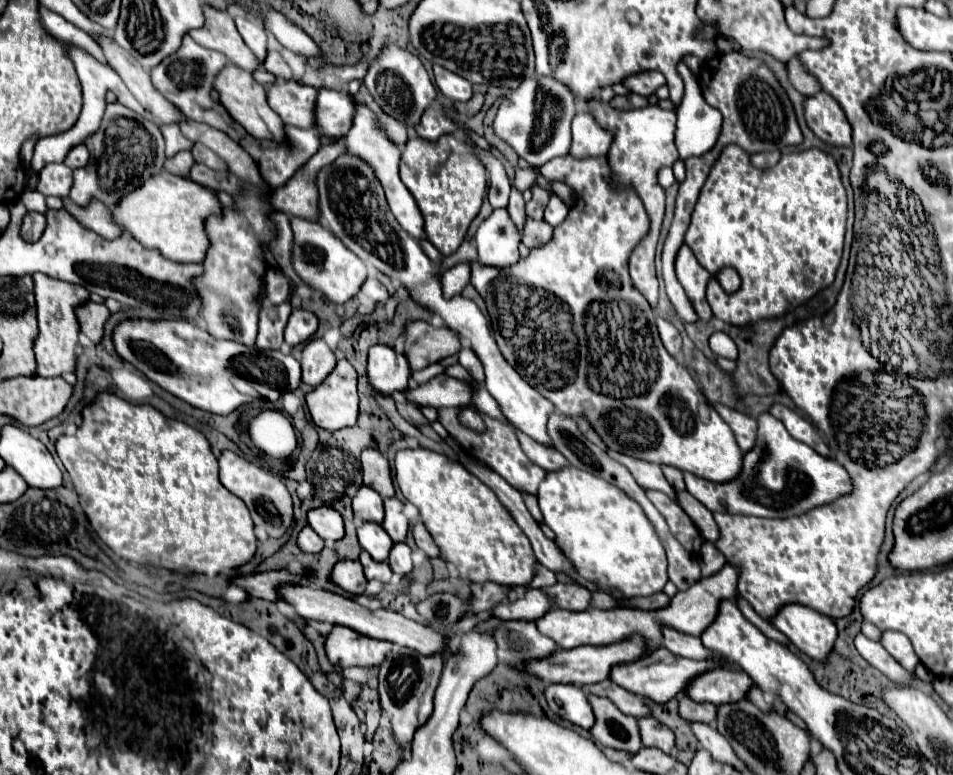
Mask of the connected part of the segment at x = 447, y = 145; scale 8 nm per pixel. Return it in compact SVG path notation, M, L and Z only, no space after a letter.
M443 134L435 142L415 136L405 144L399 176L423 214L427 240L435 244L443 256L453 254L461 246L465 232L477 216L485 196L485 166L481 160L453 134Z

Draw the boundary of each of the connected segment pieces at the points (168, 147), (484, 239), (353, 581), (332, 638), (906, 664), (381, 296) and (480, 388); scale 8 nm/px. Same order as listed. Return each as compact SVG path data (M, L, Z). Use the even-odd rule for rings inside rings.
M170 124L161 128L163 136L165 136L165 151L167 158L171 158L181 149L190 149L192 142L183 136L179 125Z
M493 210L493 214L477 228L477 260L483 266L513 266L519 260L521 234L511 222L507 210Z
M341 560L335 564L333 570L333 580L349 594L361 596L365 592L367 586L367 578L363 574L363 566L359 560L351 562L351 560Z
M333 626L325 642L331 664L339 668L379 666L383 658L391 652L391 646L391 642L367 638L347 626Z
M885 630L885 632L881 634L881 640L879 640L879 642L881 642L883 648L887 648L887 650L893 654L893 658L895 658L905 670L909 670L909 672L915 670L913 666L919 662L919 658L917 658L917 654L915 654L915 650L913 650L913 646L911 646L911 642L909 642L909 638L907 638L905 634Z
M369 276L369 278L363 282L361 292L363 292L365 296L369 296L371 300L375 300L375 302L381 302L381 300L387 300L387 298L389 298L385 286L383 286L377 278L373 278L373 276Z
M475 382L475 398L471 400L471 404L479 410L479 412L485 412L487 416L491 418L499 418L501 422L507 422L499 410L499 404L491 398L491 394L487 392L487 388L479 382Z

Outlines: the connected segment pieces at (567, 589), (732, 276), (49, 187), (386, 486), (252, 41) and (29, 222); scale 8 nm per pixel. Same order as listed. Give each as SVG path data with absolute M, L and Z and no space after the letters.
M557 582L555 586L543 588L543 592L555 600L557 608L587 610L591 606L591 592L587 592L583 586L577 586L577 584Z
M723 268L716 278L728 293L735 292L741 285L741 278L733 268Z
M47 164L39 172L37 190L45 196L67 198L71 186L73 186L73 172L65 164Z
M375 448L363 450L361 466L363 466L363 484L365 486L377 490L383 498L395 496L389 462L379 450L375 450Z
M235 16L235 24L237 24L237 30L239 30L241 38L245 40L245 44L263 62L267 56L267 32L255 20L249 20L245 16Z
M29 212L29 214L25 214L23 224L21 224L21 238L27 242L37 242L41 238L45 226L47 226L47 222L45 222L43 214Z

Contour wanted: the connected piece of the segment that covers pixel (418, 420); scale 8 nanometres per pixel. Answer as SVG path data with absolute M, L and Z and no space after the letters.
M396 403L396 406L400 415L413 426L414 424L416 427L420 425L429 424L429 422L426 420L426 418L423 416L423 414L417 406L411 403Z

